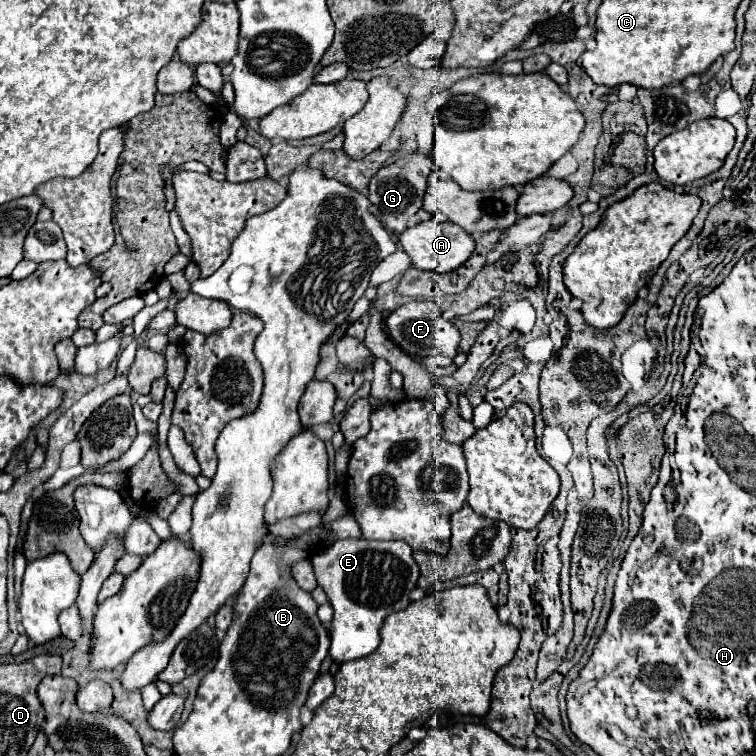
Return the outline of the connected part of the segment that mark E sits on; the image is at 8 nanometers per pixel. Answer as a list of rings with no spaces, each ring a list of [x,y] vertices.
[[[337,540],[335,544],[309,556],[317,582],[325,590],[335,614],[331,620],[329,654],[343,664],[369,656],[377,650],[379,628],[393,608],[409,606],[409,592],[417,586],[419,566],[411,556],[411,546],[403,540]]]

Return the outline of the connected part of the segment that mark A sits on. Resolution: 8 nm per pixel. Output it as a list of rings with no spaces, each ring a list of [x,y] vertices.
[[[433,218],[401,232],[399,244],[403,244],[403,250],[409,254],[411,264],[415,268],[433,270],[433,272],[451,272],[459,268],[459,264],[463,264],[467,256],[471,256],[475,250],[475,240],[463,228],[459,228],[453,222],[437,222]]]

